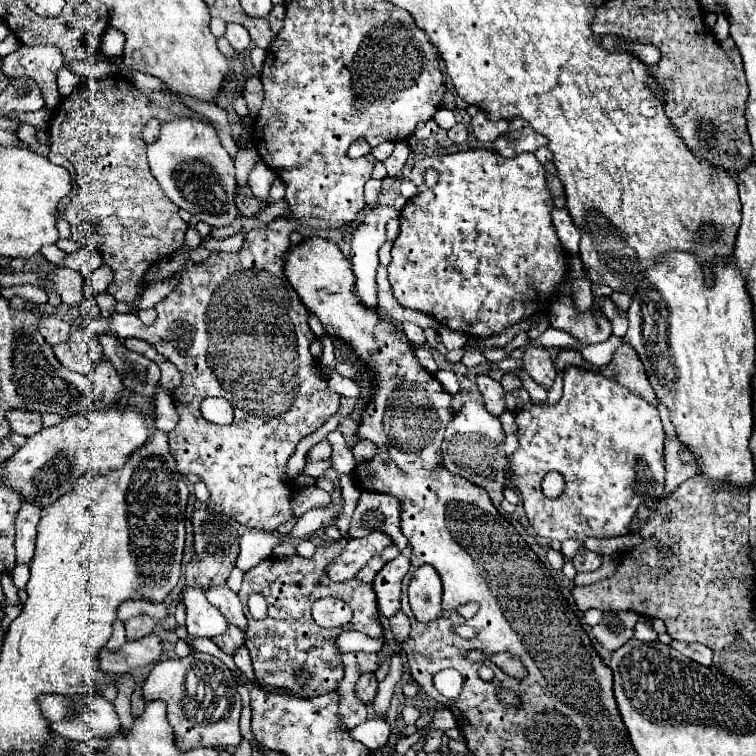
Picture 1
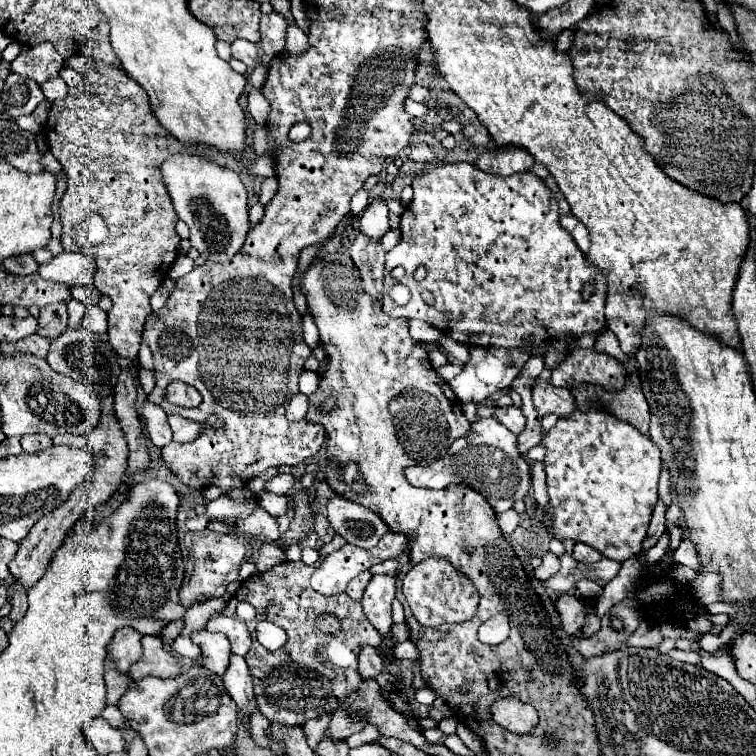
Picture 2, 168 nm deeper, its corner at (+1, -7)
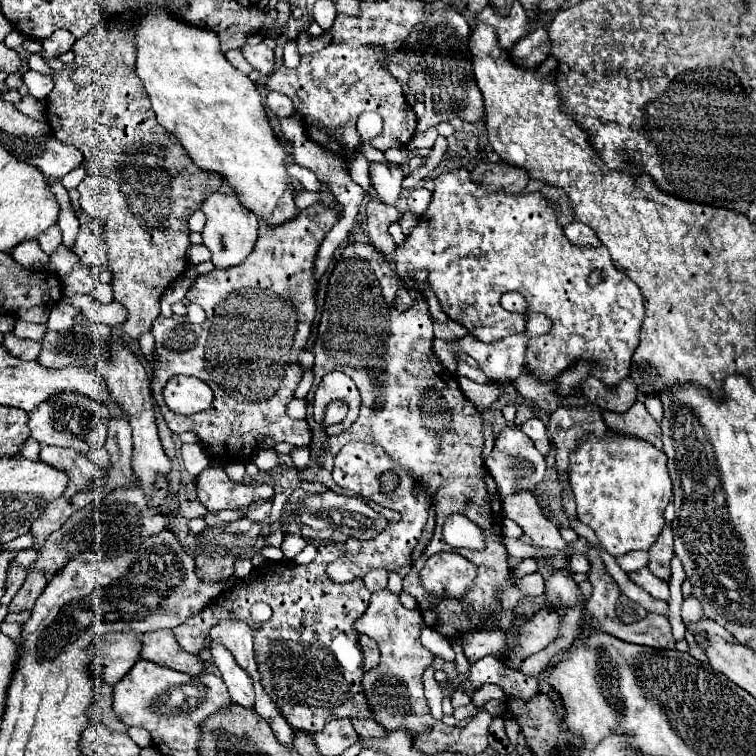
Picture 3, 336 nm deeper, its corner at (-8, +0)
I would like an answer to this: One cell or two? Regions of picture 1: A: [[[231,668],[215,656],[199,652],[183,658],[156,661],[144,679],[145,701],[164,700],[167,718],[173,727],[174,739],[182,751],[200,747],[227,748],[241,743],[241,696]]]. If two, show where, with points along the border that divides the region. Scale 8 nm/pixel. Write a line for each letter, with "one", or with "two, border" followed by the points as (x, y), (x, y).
A: one

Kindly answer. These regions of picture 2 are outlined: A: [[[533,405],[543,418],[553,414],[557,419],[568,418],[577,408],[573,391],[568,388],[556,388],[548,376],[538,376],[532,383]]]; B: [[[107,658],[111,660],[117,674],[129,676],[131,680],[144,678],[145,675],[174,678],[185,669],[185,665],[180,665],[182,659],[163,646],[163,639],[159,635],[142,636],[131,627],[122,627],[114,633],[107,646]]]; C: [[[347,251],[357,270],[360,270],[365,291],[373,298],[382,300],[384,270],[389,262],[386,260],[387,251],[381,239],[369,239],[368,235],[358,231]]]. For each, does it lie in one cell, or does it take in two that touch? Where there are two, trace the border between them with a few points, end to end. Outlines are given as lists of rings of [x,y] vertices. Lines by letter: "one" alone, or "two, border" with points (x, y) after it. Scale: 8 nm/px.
A: one
B: two, border (142, 636), (140, 639), (142, 654), (131, 666), (127, 673), (128, 675)
C: one

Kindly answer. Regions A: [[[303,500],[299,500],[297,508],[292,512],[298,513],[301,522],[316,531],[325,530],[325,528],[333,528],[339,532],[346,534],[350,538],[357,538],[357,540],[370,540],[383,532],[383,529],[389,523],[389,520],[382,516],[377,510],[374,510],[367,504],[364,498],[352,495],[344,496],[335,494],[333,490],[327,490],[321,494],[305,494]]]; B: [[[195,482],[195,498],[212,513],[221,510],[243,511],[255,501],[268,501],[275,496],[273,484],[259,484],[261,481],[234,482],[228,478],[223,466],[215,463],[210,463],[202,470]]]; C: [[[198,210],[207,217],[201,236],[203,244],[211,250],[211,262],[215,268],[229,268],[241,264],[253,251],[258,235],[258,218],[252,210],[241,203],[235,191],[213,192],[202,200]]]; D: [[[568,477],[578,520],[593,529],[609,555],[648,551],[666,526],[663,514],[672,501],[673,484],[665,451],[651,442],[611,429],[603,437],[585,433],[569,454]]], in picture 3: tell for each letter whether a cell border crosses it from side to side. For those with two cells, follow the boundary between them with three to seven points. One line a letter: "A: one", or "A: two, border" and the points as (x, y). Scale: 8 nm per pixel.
A: one
B: one
C: one
D: one

